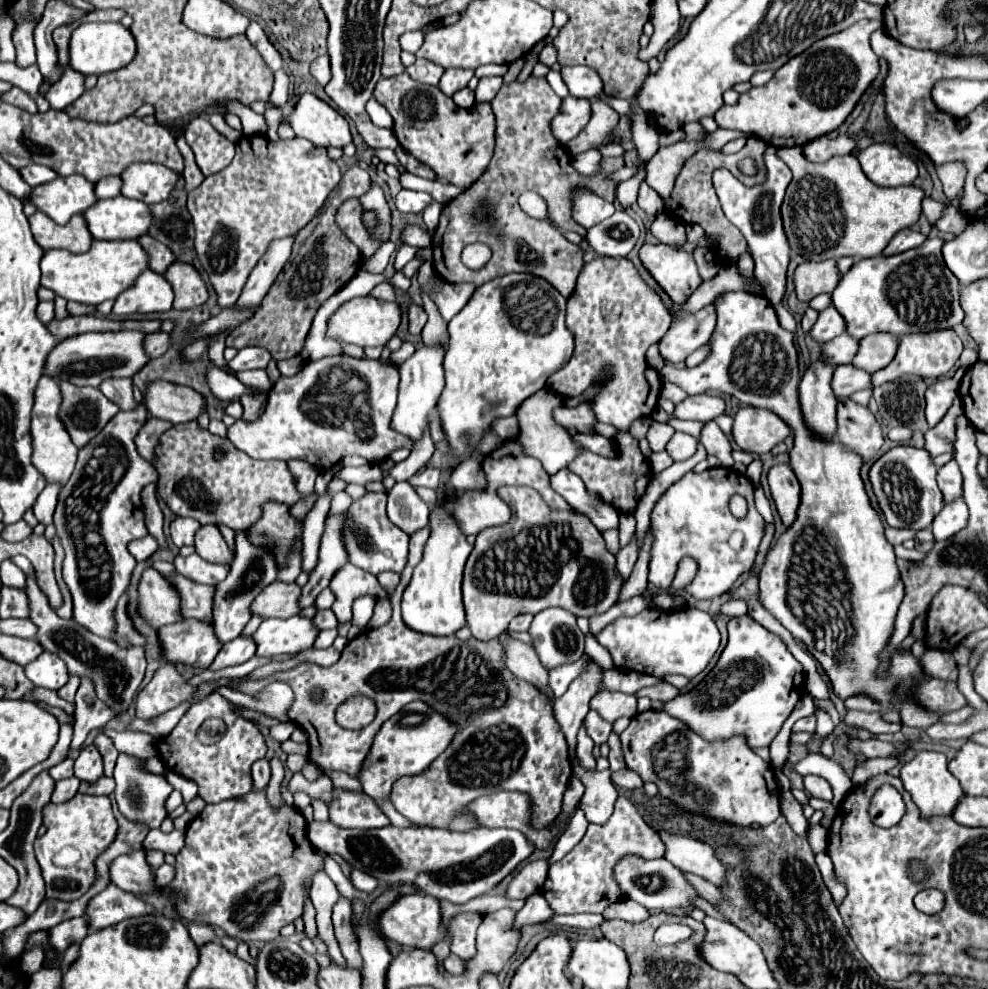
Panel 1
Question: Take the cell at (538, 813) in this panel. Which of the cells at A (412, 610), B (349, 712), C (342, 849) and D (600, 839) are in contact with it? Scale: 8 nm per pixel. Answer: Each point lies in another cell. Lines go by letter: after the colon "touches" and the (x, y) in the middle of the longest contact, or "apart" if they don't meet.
A: touches (404, 590)
B: touches (358, 728)
C: touches (445, 829)
D: apart

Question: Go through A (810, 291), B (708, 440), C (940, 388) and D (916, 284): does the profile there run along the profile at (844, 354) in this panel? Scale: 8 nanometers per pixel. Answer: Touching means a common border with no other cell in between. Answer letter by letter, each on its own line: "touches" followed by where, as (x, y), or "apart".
A: apart
B: apart
C: apart
D: touches (851, 336)

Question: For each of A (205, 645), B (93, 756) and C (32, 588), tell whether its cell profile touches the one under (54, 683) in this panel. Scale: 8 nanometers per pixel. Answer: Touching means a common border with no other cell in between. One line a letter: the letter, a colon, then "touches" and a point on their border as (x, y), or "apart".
A: apart
B: apart
C: touches (60, 659)

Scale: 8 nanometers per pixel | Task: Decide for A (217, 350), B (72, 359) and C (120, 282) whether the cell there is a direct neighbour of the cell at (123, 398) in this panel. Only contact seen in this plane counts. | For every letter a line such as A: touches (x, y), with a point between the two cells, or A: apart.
A: apart
B: touches (114, 376)
C: apart

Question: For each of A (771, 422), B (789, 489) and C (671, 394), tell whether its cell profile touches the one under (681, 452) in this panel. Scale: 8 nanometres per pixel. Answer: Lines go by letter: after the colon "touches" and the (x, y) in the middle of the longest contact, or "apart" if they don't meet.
A: apart
B: apart
C: apart

